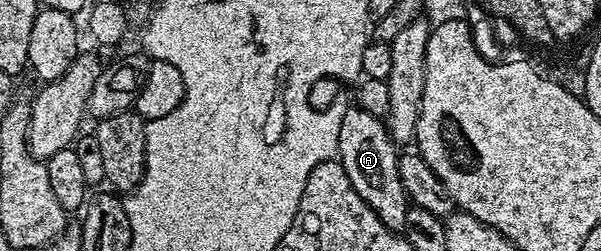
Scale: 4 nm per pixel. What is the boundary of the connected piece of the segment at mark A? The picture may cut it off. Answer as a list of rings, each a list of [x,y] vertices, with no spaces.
[[[349,106],[342,117],[342,129],[338,129],[338,141],[338,162],[346,169],[346,177],[350,177],[350,185],[354,185],[358,197],[374,209],[390,230],[403,232],[410,202],[400,179],[398,147],[388,136],[385,120],[365,107]]]

